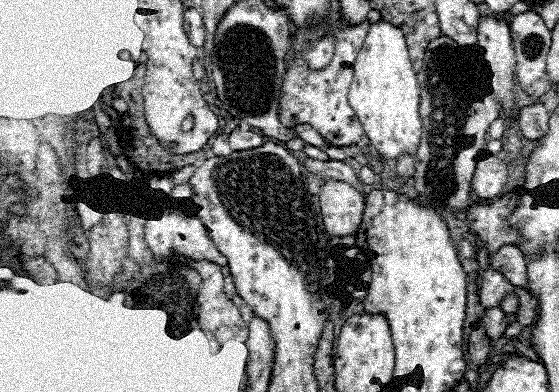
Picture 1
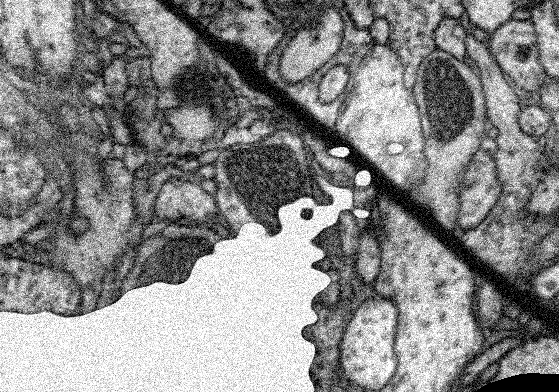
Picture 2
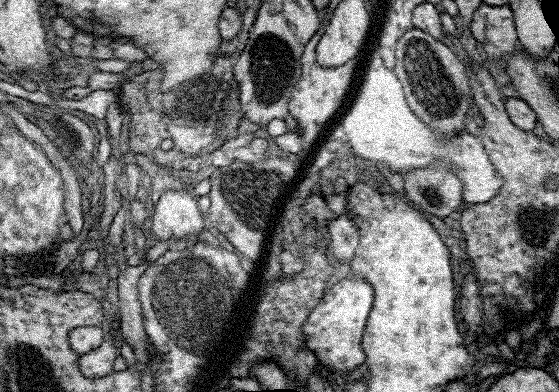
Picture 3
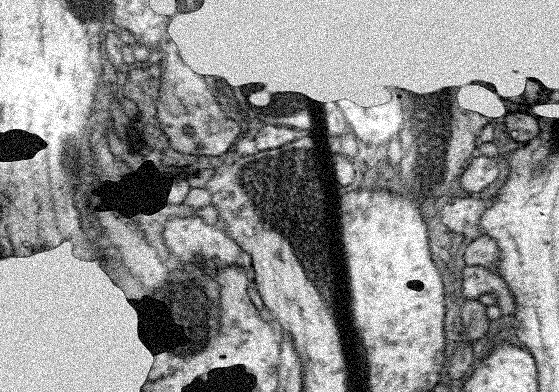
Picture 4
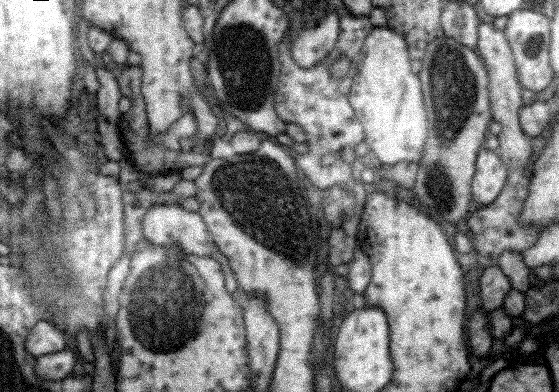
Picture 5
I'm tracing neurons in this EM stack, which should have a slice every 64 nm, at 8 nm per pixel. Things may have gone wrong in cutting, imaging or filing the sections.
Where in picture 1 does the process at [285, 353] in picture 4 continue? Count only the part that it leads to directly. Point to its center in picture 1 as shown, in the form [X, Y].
[261, 347]

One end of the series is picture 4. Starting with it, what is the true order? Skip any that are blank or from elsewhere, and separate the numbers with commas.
4, 1, 5, 2, 3

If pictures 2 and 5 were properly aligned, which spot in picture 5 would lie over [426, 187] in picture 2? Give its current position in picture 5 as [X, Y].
[439, 169]

